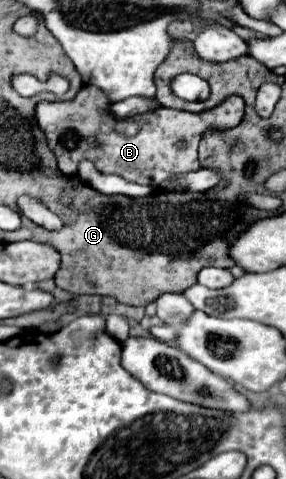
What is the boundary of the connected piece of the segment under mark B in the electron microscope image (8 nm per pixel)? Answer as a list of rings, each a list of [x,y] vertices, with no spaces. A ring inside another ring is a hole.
[[[85,85],[71,101],[37,103],[35,107],[37,125],[45,133],[47,143],[59,161],[61,173],[75,175],[77,163],[83,159],[89,159],[103,173],[115,173],[125,177],[127,181],[151,185],[153,189],[173,191],[169,177],[173,173],[199,169],[197,145],[203,139],[203,135],[211,129],[225,131],[227,123],[239,123],[243,117],[245,101],[239,95],[229,95],[217,107],[201,111],[201,113],[159,107],[145,115],[135,115],[133,119],[115,119],[107,107],[109,107],[107,97],[103,97],[103,93],[93,85]],[[89,137],[99,139],[103,147],[91,149],[87,145]],[[179,139],[189,141],[187,149],[175,147],[175,141]]]

